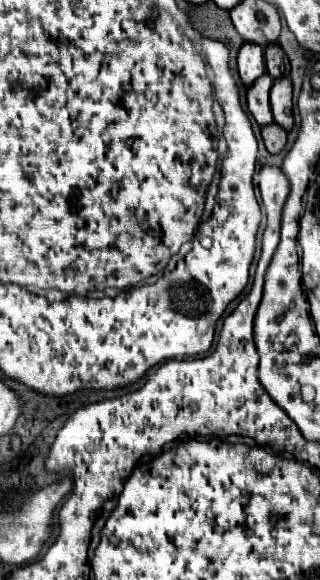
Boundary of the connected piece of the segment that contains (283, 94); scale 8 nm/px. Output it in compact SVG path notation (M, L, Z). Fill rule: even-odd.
M288 77L274 81L270 91L270 105L274 121L282 125L286 131L290 131L294 125L294 117L292 117L292 81Z

